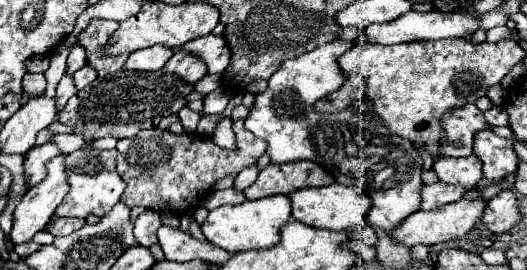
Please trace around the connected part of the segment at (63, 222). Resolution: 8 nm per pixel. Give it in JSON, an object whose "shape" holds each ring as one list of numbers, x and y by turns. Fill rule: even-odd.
{"shape":[[54,215,54,217,48,221,46,231,52,233,54,237,60,237,60,235,68,235,68,233,80,229,84,223,86,223,86,221,84,221,84,219,78,219,78,217,72,219,72,217,56,217,56,215]]}

